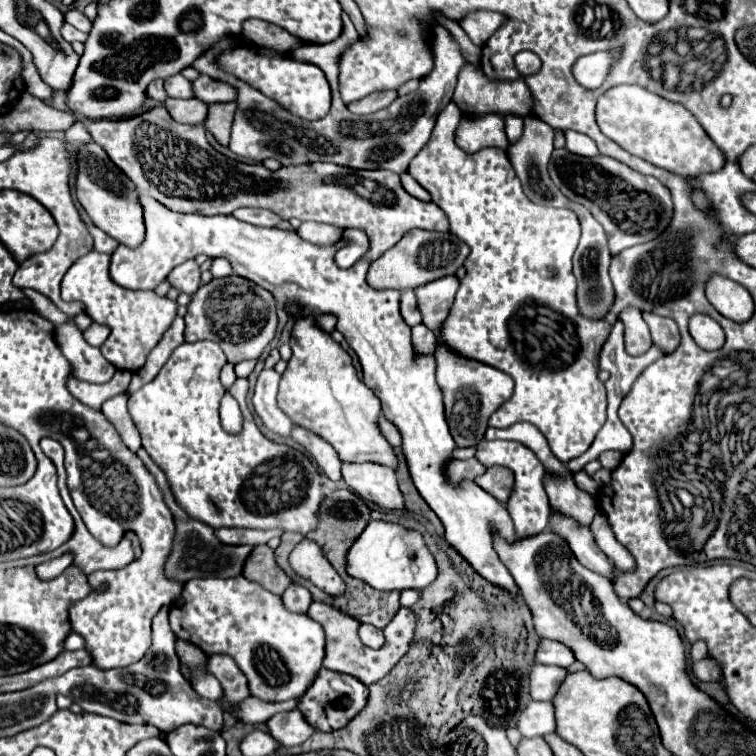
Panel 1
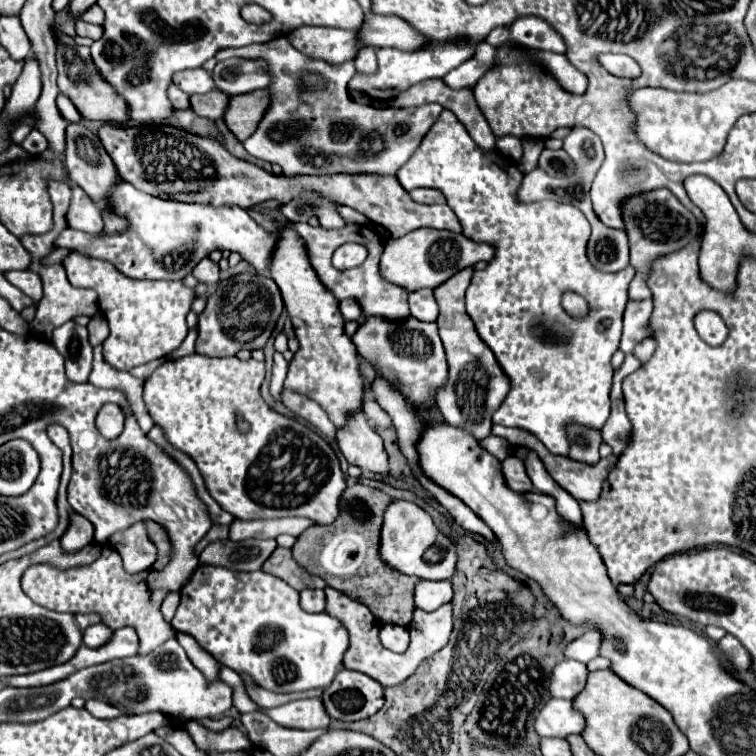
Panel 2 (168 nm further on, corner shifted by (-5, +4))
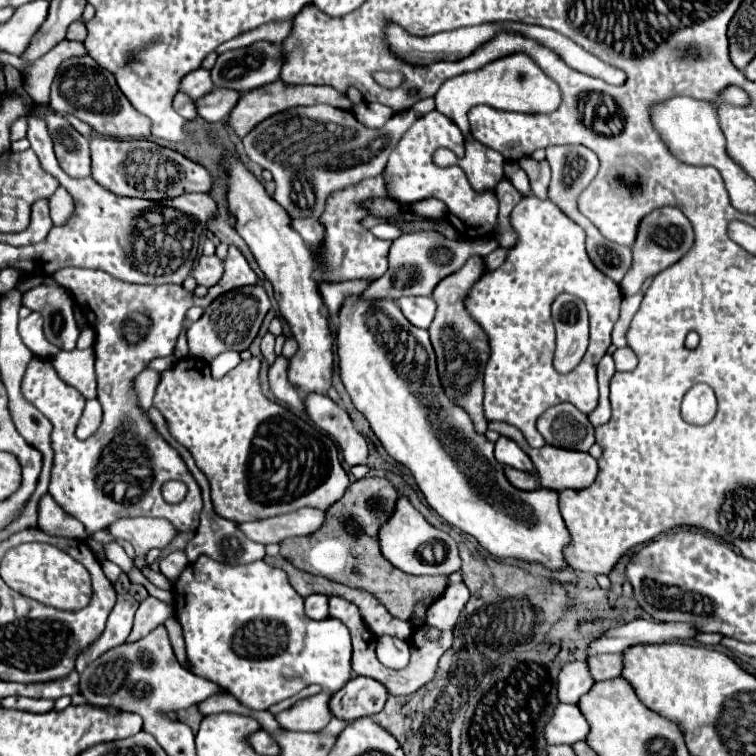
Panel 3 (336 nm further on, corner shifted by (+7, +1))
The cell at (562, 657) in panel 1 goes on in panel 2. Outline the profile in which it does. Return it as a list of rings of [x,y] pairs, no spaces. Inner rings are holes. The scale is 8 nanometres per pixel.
[[[590,628],[584,636],[568,644],[566,648],[566,658],[578,660],[578,662],[590,662],[600,654],[600,646],[604,640],[604,632],[600,628]]]

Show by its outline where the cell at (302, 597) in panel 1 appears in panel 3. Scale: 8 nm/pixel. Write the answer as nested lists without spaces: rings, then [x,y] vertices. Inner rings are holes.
[[[308,595],[304,597],[304,611],[310,619],[326,619],[328,617],[328,597],[326,595]]]

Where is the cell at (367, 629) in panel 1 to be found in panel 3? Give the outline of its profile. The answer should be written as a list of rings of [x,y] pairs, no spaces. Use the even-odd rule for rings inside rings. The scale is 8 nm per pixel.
[[[388,635],[376,639],[376,655],[390,669],[402,669],[402,667],[406,667],[408,659],[410,659],[408,643],[402,641],[402,639],[388,637]]]

